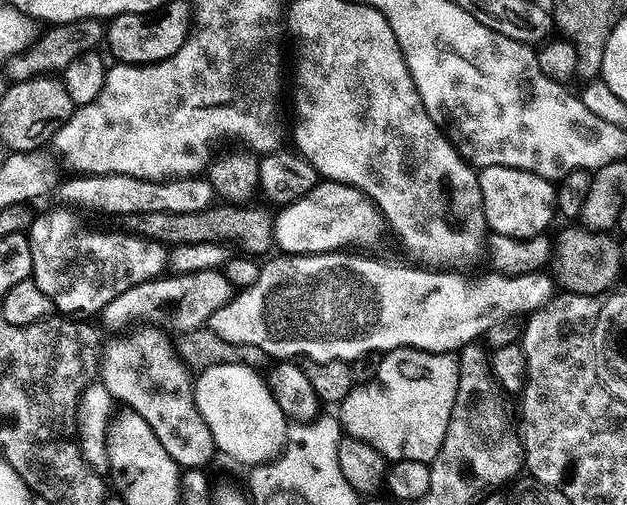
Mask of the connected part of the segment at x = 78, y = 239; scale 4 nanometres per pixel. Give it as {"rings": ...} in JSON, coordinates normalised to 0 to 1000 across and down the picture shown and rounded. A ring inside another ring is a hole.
{"rings":[[[93,410],[99,414],[80,414],[75,422],[61,422],[54,438],[48,446],[45,467],[48,487],[51,489],[51,552],[57,560],[57,568],[64,568],[64,576],[70,576],[70,584],[77,584],[77,592],[83,592],[88,614],[99,624],[124,624],[118,620],[150,620],[161,622],[163,610],[172,600],[179,600],[179,592],[185,592],[185,584],[198,584],[198,576],[204,576],[211,568],[217,568],[231,556],[244,556],[249,549],[257,549],[268,533],[268,493],[254,477],[246,477],[241,469],[222,465],[219,459],[211,461],[167,461],[163,453],[142,453],[128,432],[123,430],[120,416],[112,410]]]}

